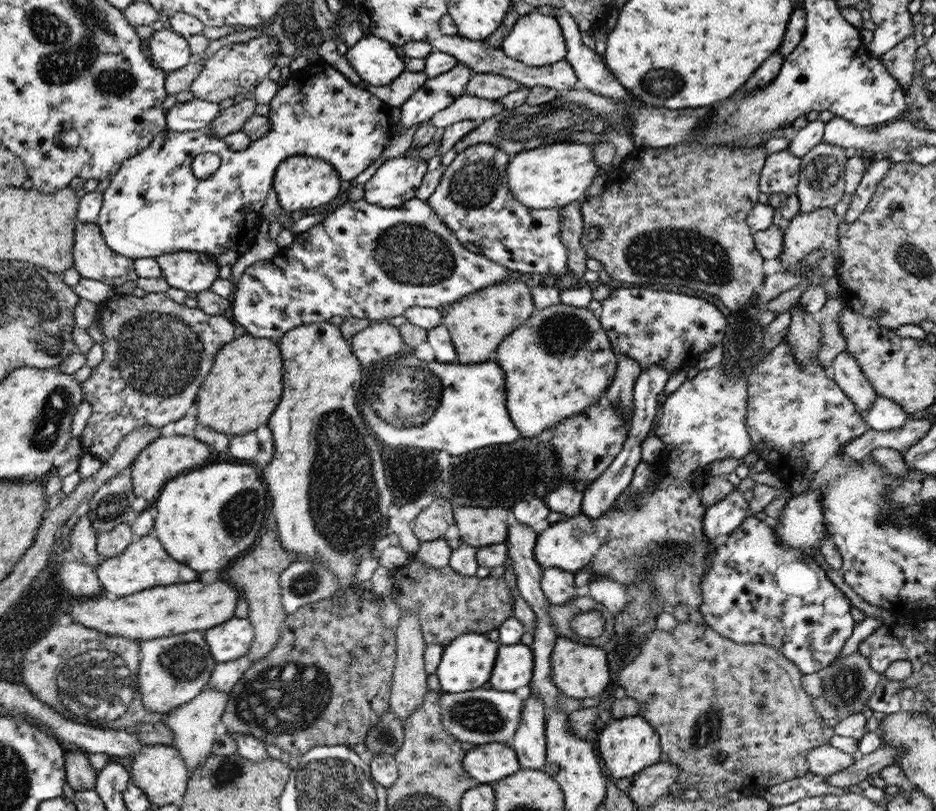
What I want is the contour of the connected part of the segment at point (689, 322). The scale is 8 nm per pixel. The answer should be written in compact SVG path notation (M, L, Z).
M620 287L600 303L602 312L597 316L612 343L612 350L634 358L642 371L650 365L662 365L668 374L682 367L694 367L703 352L724 338L723 330L728 326L726 316L712 302L674 291Z

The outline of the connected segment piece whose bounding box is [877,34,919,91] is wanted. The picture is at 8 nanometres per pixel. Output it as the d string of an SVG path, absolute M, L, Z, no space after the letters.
M912 34L892 50L888 50L877 58L886 66L886 70L889 70L890 74L898 80L898 84L902 86L904 91L912 84L912 76L919 68L914 58L917 48L918 45L916 45L914 34Z

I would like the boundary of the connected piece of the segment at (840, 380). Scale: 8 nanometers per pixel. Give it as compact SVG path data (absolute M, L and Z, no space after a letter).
M848 351L834 357L829 375L836 384L854 401L856 409L863 415L870 409L870 405L876 399L876 392L870 381L864 376L858 361Z

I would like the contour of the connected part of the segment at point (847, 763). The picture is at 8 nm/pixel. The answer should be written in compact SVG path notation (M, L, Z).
M830 744L811 748L805 760L808 771L813 772L817 778L839 773L855 764L852 755Z

